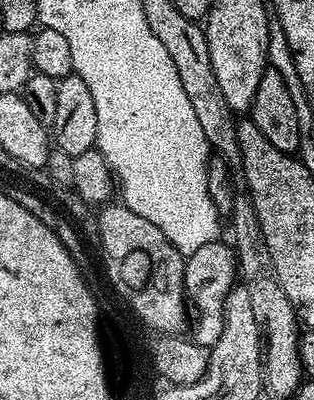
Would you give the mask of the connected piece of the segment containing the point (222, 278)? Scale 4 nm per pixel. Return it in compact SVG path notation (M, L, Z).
M218 240L211 244L203 244L203 248L195 248L185 259L185 296L191 307L191 337L199 346L212 348L219 340L225 327L225 301L237 278L237 260L232 245Z

